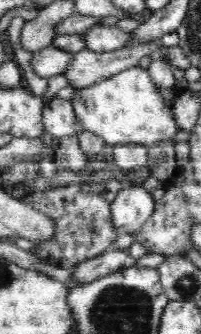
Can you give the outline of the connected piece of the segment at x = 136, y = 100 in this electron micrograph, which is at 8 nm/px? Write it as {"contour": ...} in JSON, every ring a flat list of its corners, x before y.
{"contour":[[128,68,92,86,79,88,70,101,84,131,100,136,106,145,126,143,148,147,162,140,174,140,174,134,180,128,174,117,174,108,170,110,162,102,156,83,152,81,149,70,144,68]]}

